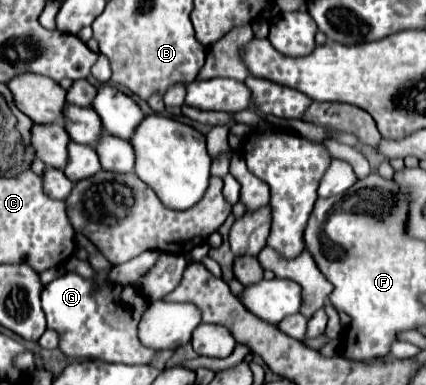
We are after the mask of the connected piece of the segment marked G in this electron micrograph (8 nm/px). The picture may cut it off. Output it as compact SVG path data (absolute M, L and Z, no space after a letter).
M109 269L97 271L95 277L85 279L79 277L77 273L65 273L63 277L57 277L49 285L43 287L41 293L41 305L47 315L47 327L59 333L59 349L67 357L77 357L77 359L95 359L95 361L107 361L107 363L127 363L127 365L149 365L157 351L151 347L145 347L139 341L139 321L143 313L149 309L147 295L135 287L135 285L123 285L123 283L113 283L109 279Z

